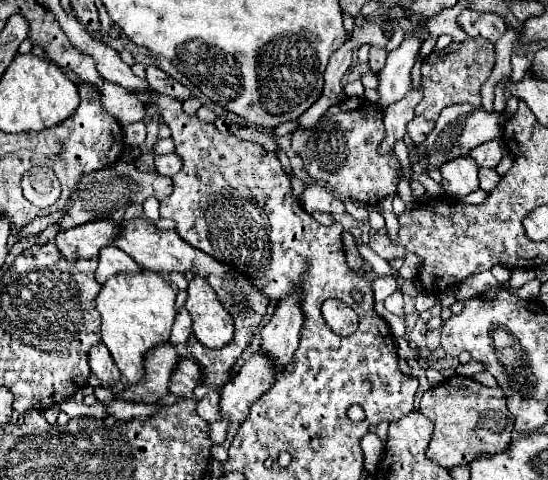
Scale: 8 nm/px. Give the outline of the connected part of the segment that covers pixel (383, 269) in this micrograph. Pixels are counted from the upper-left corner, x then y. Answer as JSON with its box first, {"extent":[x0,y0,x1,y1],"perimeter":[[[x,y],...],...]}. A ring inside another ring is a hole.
{"extent":[359,244,397,278],"perimeter":[[[361,244],[359,252],[361,252],[361,256],[371,264],[371,268],[373,268],[373,272],[375,272],[377,276],[393,276],[393,278],[397,278],[397,270],[393,270],[387,260],[383,260],[383,258],[377,256],[375,252],[371,252],[367,244]]]}

